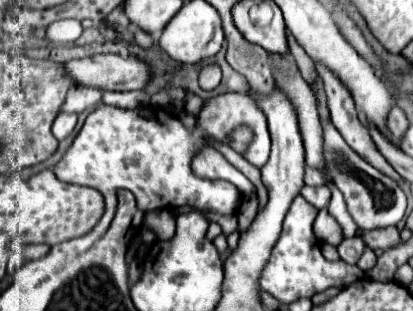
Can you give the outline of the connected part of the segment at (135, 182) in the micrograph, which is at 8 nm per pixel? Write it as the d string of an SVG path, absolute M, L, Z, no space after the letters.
M220 94L206 100L206 106L200 112L200 120L194 132L188 132L176 116L168 116L164 108L136 108L136 110L122 110L116 106L98 106L84 122L80 134L76 136L74 144L68 148L66 156L54 166L54 174L58 180L78 186L88 186L102 192L106 200L106 212L100 222L84 236L72 238L68 242L60 242L50 248L50 252L34 262L24 266L24 274L28 272L30 280L40 282L42 278L50 276L52 272L60 270L72 256L88 250L106 230L115 215L114 192L118 188L132 190L138 208L142 212L158 210L158 208L172 208L172 206L198 206L200 210L214 210L220 214L234 214L240 206L240 194L234 184L226 180L202 180L196 178L190 162L194 152L206 145L213 145L210 140L217 140L229 145L228 136L238 124L248 124L254 130L254 140L249 145L244 158L254 166L262 168L270 156L270 134L266 116L256 102L246 94Z

